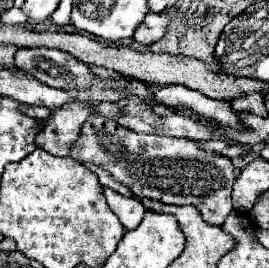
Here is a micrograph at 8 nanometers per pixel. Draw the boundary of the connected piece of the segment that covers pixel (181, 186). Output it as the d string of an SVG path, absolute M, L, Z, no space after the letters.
M89 115L89 119L81 125L77 141L71 145L69 157L81 163L91 161L95 165L101 165L117 181L131 187L139 199L149 197L161 203L195 205L209 225L223 225L227 215L233 211L231 189L237 177L231 159L203 151L191 139L135 133L117 125L117 121L113 119Z

